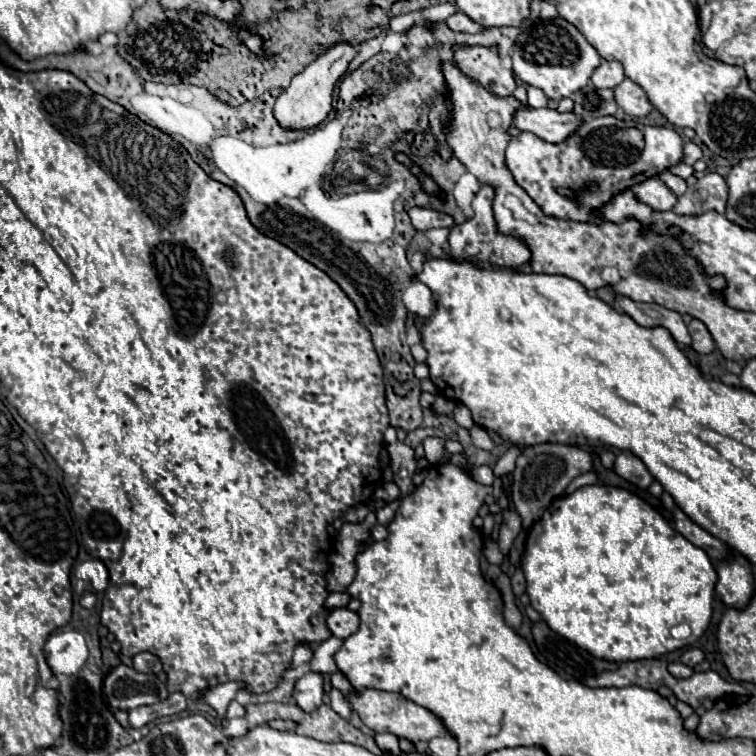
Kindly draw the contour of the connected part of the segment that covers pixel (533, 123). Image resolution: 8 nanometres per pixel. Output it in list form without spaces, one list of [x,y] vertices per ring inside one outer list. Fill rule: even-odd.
[[[520,107],[514,113],[514,125],[520,131],[534,133],[542,141],[560,143],[576,131],[580,121],[574,117],[574,113],[558,113],[556,109]]]

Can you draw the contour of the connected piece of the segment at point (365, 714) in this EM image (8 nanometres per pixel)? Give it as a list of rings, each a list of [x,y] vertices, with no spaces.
[[[366,689],[366,691],[360,691],[356,695],[346,695],[346,697],[348,697],[352,709],[364,721],[364,725],[374,729],[376,733],[386,731],[386,733],[392,733],[396,737],[404,737],[408,741],[430,741],[434,737],[446,737],[448,735],[444,723],[432,711],[416,705],[414,701],[402,697],[400,693],[386,693],[386,691],[378,691],[378,689]]]

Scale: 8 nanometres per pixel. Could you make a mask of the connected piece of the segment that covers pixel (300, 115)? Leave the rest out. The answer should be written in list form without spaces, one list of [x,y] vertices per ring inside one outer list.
[[[338,43],[338,45],[330,47],[330,51],[326,51],[326,55],[320,55],[314,63],[310,63],[310,67],[306,67],[302,73],[298,73],[292,79],[286,93],[282,93],[276,99],[274,119],[278,119],[278,123],[290,131],[306,131],[306,129],[314,129],[316,125],[320,125],[332,111],[334,85],[346,73],[348,63],[354,59],[354,55],[356,55],[356,49],[348,43]]]

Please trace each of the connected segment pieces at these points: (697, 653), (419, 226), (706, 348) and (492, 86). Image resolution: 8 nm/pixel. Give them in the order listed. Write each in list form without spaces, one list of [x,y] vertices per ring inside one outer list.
[[[690,647],[690,649],[686,649],[686,651],[682,653],[682,657],[680,657],[680,661],[682,661],[684,665],[688,665],[688,667],[694,667],[694,665],[698,665],[702,659],[704,659],[704,653],[702,653],[700,649],[696,649],[696,647]]]
[[[412,207],[408,211],[412,225],[416,227],[416,231],[428,231],[428,229],[436,229],[436,227],[450,227],[454,225],[452,217],[434,209],[422,209],[422,207]]]
[[[692,319],[688,325],[688,331],[692,335],[692,349],[698,353],[710,353],[714,349],[714,339],[708,333],[706,325],[698,319]]]
[[[456,47],[456,63],[460,71],[486,87],[492,95],[508,97],[516,89],[514,73],[500,65],[500,57],[494,49],[486,47]]]

